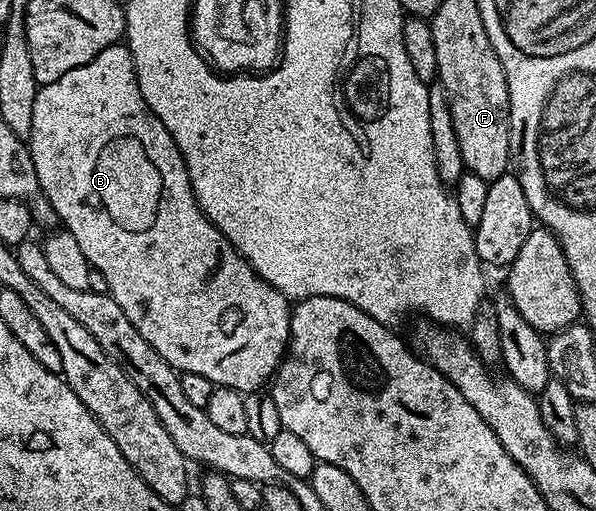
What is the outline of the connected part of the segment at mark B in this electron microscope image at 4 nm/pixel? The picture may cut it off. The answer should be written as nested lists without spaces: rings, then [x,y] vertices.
[[[116,42],[108,49],[96,53],[92,61],[76,69],[68,69],[64,77],[56,77],[56,81],[41,84],[36,93],[36,105],[32,105],[32,129],[28,146],[32,161],[36,165],[38,190],[58,214],[59,224],[68,233],[72,233],[72,237],[76,237],[76,242],[79,243],[84,257],[88,257],[91,268],[104,277],[108,294],[114,298],[116,305],[120,305],[120,309],[124,309],[128,321],[132,321],[132,325],[140,329],[140,337],[144,337],[144,341],[148,341],[148,345],[152,345],[152,349],[156,349],[156,353],[160,353],[160,357],[164,357],[168,365],[172,365],[179,373],[200,373],[208,377],[208,381],[212,381],[216,387],[227,387],[243,393],[265,388],[273,380],[290,346],[291,300],[257,275],[252,265],[248,265],[246,258],[234,250],[224,233],[220,233],[220,229],[216,229],[213,221],[200,209],[190,184],[188,169],[184,165],[184,157],[176,141],[172,141],[172,133],[164,129],[164,125],[148,109],[140,93],[129,47]]]

